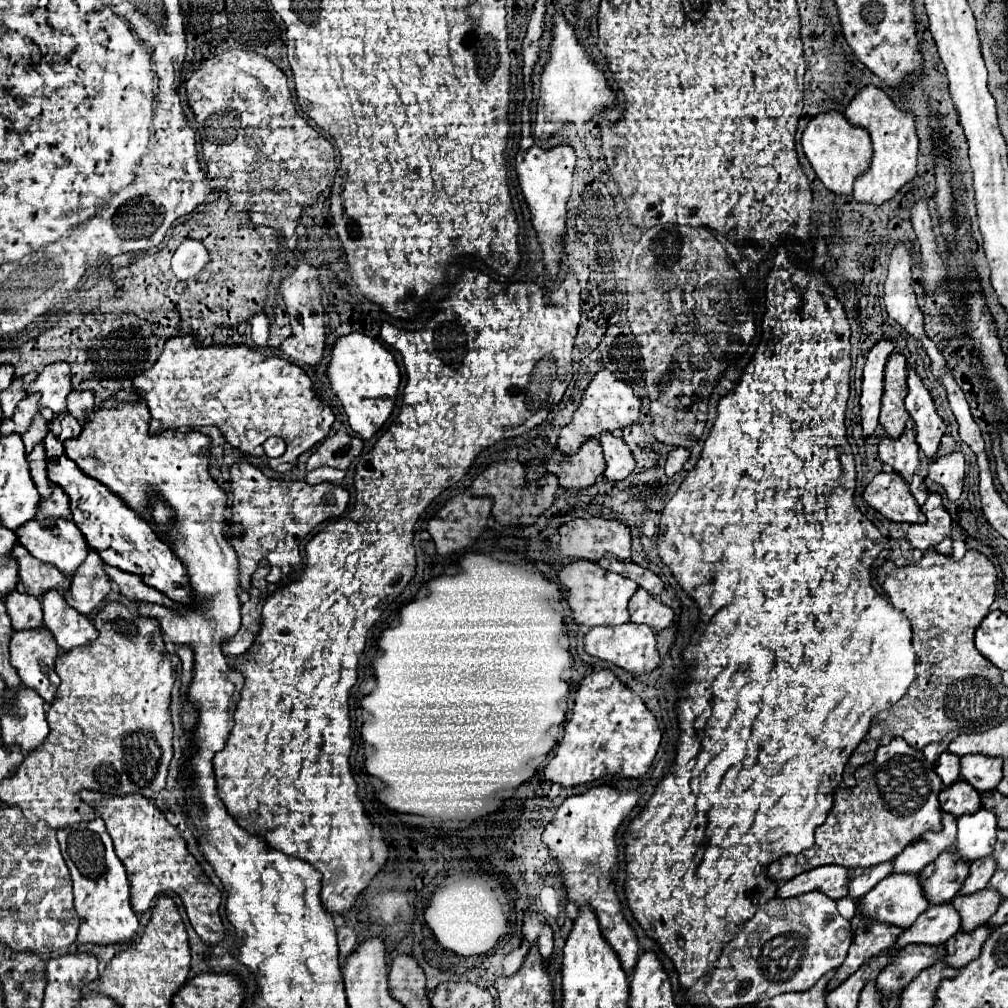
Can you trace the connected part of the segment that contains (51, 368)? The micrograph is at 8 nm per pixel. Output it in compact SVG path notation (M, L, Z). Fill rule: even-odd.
M55 361L49 363L39 377L33 381L29 391L39 391L41 407L49 407L53 413L67 411L65 397L71 393L71 381L69 381L69 363Z

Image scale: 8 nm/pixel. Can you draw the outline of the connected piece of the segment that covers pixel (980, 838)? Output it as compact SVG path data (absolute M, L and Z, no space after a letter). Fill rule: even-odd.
M981 807L973 815L963 815L957 821L957 855L965 861L983 859L993 853L995 847L995 833L997 833L997 819L991 811Z

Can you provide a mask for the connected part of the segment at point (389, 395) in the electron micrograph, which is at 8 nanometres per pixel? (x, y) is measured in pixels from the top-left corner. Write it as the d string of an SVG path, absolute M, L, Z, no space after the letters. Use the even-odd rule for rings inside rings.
M351 333L335 343L327 375L331 389L343 403L351 429L361 439L371 439L383 427L395 407L401 379L393 355L377 339L371 339L361 333Z

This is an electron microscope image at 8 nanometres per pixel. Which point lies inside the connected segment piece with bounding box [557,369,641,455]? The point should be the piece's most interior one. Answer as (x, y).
(608, 404)

